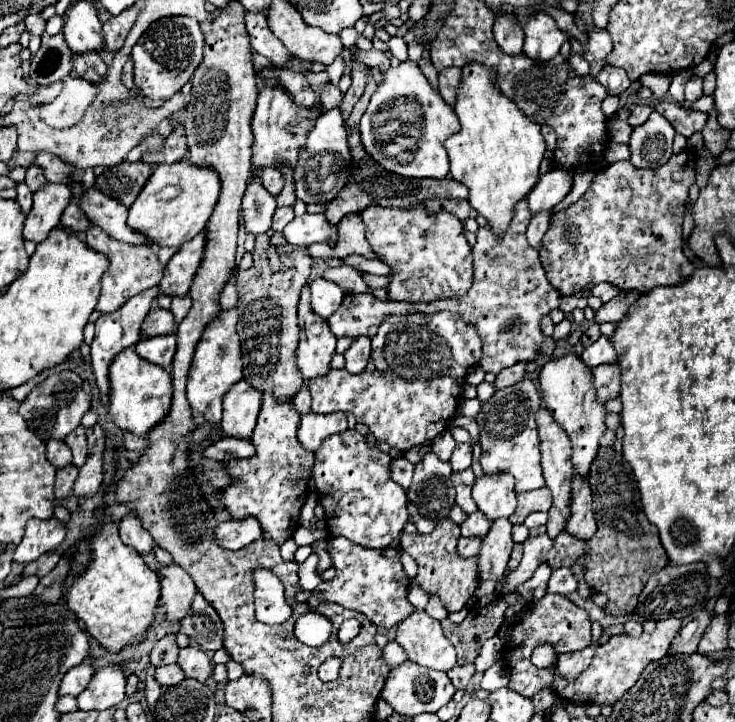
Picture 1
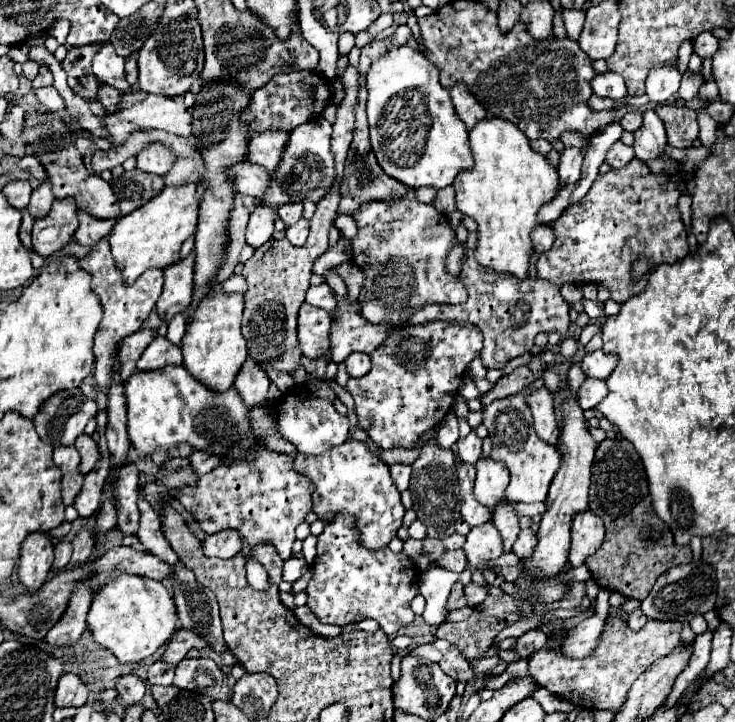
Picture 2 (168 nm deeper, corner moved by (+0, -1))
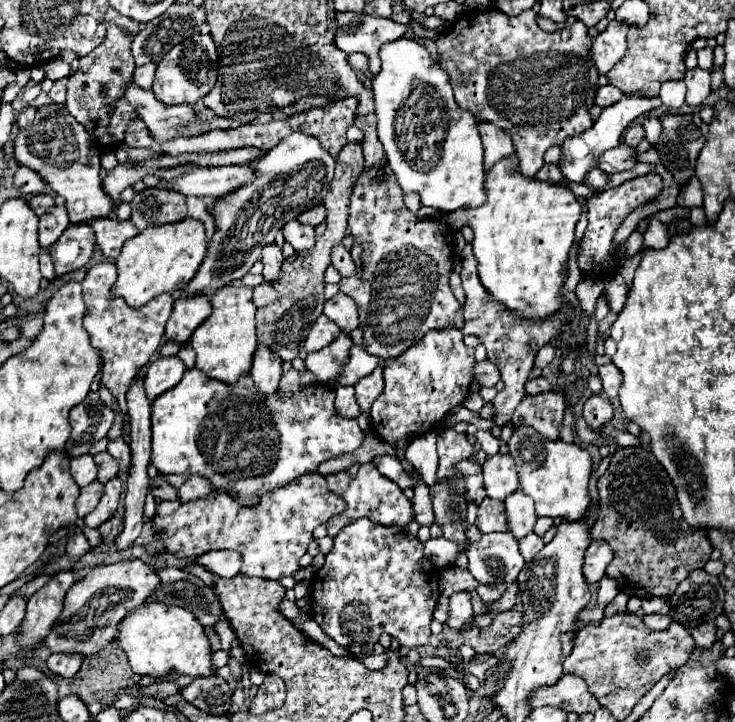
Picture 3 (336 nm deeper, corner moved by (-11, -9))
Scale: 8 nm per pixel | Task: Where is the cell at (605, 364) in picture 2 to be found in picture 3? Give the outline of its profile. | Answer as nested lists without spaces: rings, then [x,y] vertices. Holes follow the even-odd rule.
[[[612,363],[608,365],[602,365],[600,371],[598,371],[600,379],[602,379],[602,385],[604,385],[604,393],[608,399],[614,399],[618,395],[618,389],[620,389],[620,383],[622,383],[622,377],[620,377],[620,371],[618,367],[614,367]]]

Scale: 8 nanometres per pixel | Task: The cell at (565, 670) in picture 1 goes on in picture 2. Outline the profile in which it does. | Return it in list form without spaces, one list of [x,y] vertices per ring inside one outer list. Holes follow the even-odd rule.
[[[601,589],[597,595],[597,605],[595,605],[595,613],[591,617],[587,617],[585,621],[581,621],[575,629],[569,631],[567,639],[563,641],[563,655],[569,659],[585,659],[589,657],[601,639],[601,631],[605,625],[605,619],[609,615],[609,591]]]

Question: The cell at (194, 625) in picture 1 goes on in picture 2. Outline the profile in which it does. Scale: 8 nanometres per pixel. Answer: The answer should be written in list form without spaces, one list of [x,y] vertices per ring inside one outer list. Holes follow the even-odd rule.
[[[181,563],[175,565],[173,599],[181,627],[187,631],[197,631],[197,635],[209,639],[209,647],[213,651],[223,653],[227,645],[223,641],[217,599],[209,589],[197,583],[193,571],[185,569]]]

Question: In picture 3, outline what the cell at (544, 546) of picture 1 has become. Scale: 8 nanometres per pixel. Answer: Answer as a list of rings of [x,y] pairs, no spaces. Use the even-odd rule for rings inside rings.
[[[530,533],[524,539],[520,539],[520,553],[526,561],[530,561],[542,547],[544,547],[544,543],[536,533]]]

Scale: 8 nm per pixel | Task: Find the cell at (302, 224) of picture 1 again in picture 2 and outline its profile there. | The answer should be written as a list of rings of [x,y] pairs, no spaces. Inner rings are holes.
[[[299,219],[295,225],[287,227],[285,233],[287,233],[287,239],[293,245],[303,245],[307,241],[307,235],[309,235],[309,221],[307,219]]]

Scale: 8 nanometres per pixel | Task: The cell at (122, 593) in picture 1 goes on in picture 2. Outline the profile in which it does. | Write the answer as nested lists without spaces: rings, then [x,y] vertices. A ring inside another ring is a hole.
[[[117,573],[93,595],[93,603],[87,613],[87,627],[93,639],[109,649],[117,661],[135,663],[153,655],[171,639],[177,629],[177,611],[163,583],[141,575]]]

